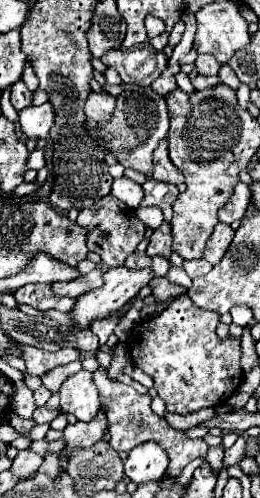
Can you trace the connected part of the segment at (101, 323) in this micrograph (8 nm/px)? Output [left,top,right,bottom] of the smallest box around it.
[90,312,123,345]

